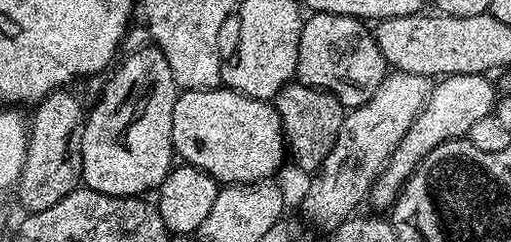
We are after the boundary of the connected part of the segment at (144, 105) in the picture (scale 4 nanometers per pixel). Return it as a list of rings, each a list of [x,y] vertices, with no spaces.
[[[158,45],[136,47],[127,54],[119,68],[117,65],[110,72],[111,80],[104,82],[95,108],[90,108],[80,147],[82,186],[118,199],[154,192],[165,181],[176,158],[173,105],[177,88],[173,69],[169,69],[169,61],[165,61]]]

